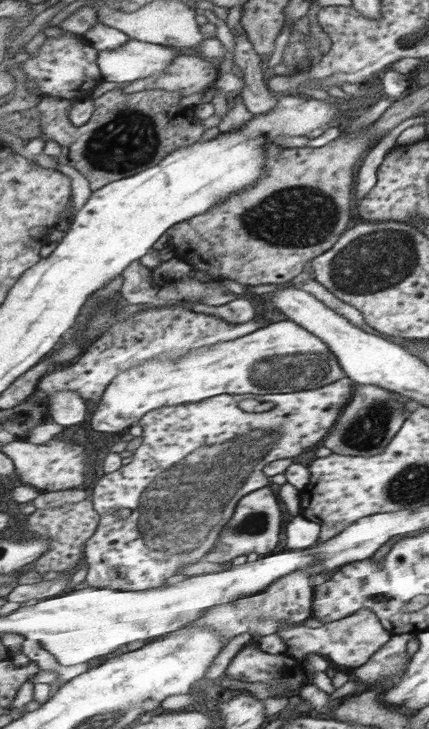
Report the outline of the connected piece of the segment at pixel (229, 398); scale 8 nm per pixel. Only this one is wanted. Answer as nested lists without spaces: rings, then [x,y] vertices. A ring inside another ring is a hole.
[[[348,377],[339,378],[332,384],[321,386],[320,388],[305,389],[301,392],[290,393],[267,393],[267,396],[255,396],[255,400],[261,402],[273,402],[275,406],[271,410],[263,412],[244,412],[235,403],[234,394],[217,395],[211,399],[202,400],[200,403],[183,403],[179,406],[165,406],[156,411],[148,412],[139,425],[142,427],[142,445],[134,452],[133,460],[123,465],[119,470],[111,474],[104,474],[94,486],[91,499],[95,510],[102,516],[97,532],[84,546],[84,554],[86,563],[88,564],[87,584],[89,587],[121,589],[122,592],[134,592],[135,590],[150,590],[150,588],[161,587],[165,584],[173,582],[173,578],[177,579],[177,570],[180,568],[206,559],[213,547],[217,546],[217,539],[223,531],[223,527],[231,522],[233,513],[235,513],[237,505],[244,496],[254,493],[260,488],[271,484],[269,476],[265,474],[265,467],[272,462],[284,459],[295,459],[299,454],[310,452],[311,448],[317,448],[317,444],[321,444],[321,440],[325,440],[325,436],[332,431],[333,426],[337,424],[341,412],[345,410],[345,406],[349,404],[353,392],[357,392],[353,384],[353,380]],[[119,508],[131,508],[131,515],[127,518],[118,519],[114,511]]]

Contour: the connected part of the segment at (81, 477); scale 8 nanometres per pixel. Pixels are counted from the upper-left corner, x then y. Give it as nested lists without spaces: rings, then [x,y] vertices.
[[[57,438],[39,445],[29,444],[25,440],[14,440],[11,444],[5,444],[1,448],[1,452],[7,454],[15,462],[17,472],[23,474],[21,476],[23,482],[33,484],[41,490],[49,490],[49,492],[74,489],[85,484],[87,460],[91,461],[91,454],[87,454],[87,450],[83,446],[72,444],[72,442],[65,443]]]

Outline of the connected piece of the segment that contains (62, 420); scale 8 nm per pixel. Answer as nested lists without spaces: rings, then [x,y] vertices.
[[[59,391],[49,400],[49,411],[54,422],[62,427],[75,426],[87,420],[89,408],[79,392]]]

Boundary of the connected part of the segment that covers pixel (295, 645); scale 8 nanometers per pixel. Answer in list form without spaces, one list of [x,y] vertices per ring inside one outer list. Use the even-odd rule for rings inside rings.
[[[361,608],[348,617],[325,623],[316,628],[309,628],[302,623],[283,624],[283,626],[279,626],[277,633],[287,643],[286,652],[292,657],[302,661],[305,656],[321,654],[321,656],[327,656],[327,660],[331,660],[339,669],[355,668],[355,666],[365,664],[371,654],[375,654],[391,639],[391,634],[380,623],[376,613],[366,608]]]

